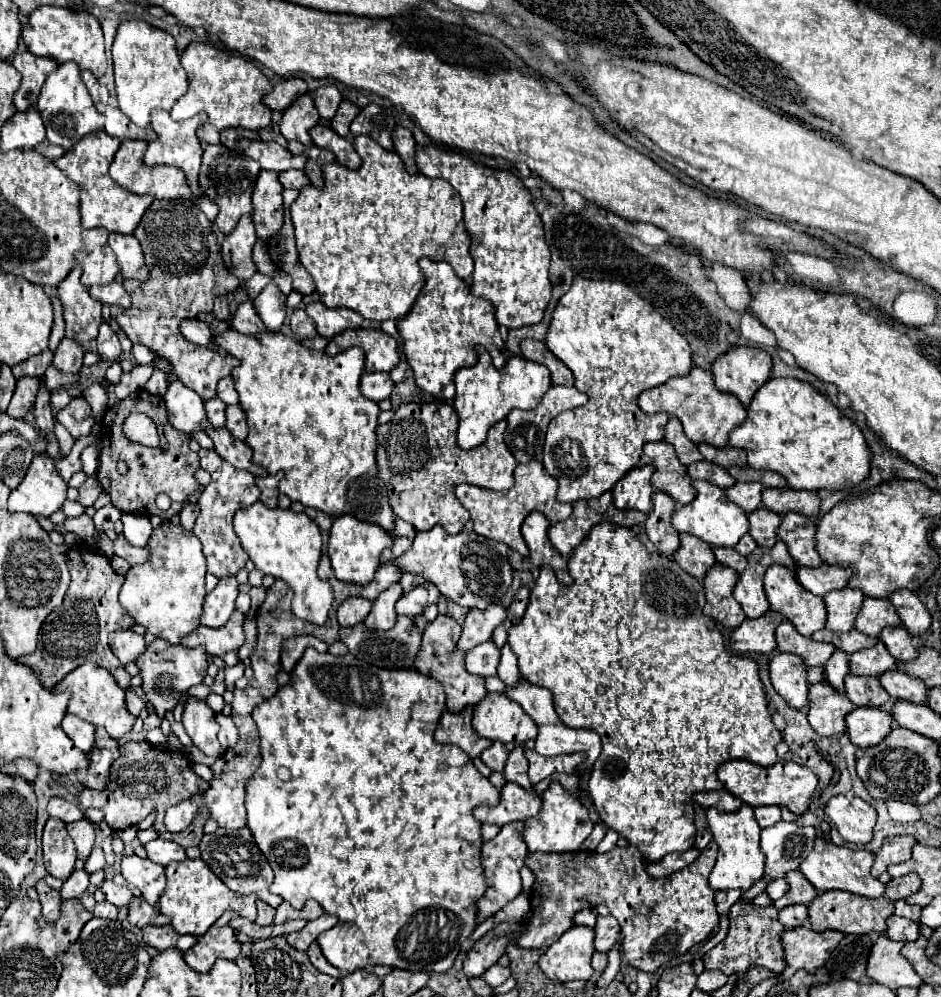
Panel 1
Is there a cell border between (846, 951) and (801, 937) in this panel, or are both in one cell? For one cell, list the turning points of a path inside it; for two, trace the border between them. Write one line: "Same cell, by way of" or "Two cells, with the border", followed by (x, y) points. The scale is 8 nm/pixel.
Two cells, with the border (824, 967), (824, 965), (829, 961), (830, 955), (833, 953), (833, 950), (837, 948), (839, 942), (844, 938), (844, 935)

